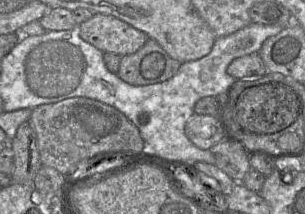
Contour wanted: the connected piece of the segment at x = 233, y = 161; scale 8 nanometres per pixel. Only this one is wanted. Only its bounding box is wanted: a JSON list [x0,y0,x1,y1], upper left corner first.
[209,139,251,182]

